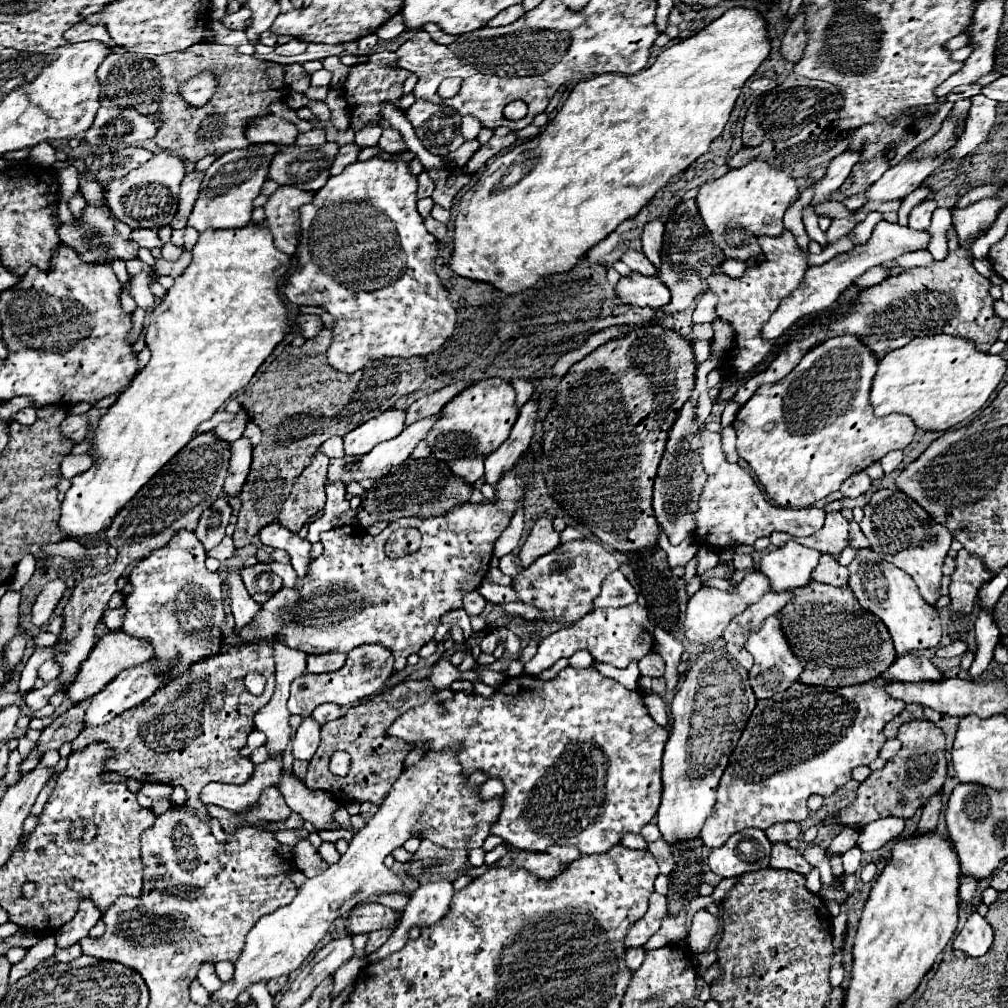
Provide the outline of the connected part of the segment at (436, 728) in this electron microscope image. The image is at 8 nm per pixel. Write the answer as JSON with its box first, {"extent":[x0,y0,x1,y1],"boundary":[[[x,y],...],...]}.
{"extent":[388,667,668,853],"boundary":[[[566,667],[556,679],[552,679],[548,683],[542,683],[538,677],[530,677],[530,675],[508,679],[502,687],[496,689],[496,695],[492,699],[482,699],[476,693],[470,693],[470,695],[454,693],[454,695],[456,697],[452,701],[442,703],[442,707],[436,705],[436,711],[432,711],[432,715],[426,711],[426,705],[406,711],[390,725],[388,735],[412,741],[418,749],[426,747],[426,751],[440,751],[444,747],[462,747],[458,753],[458,759],[460,759],[462,767],[466,769],[466,775],[472,775],[474,771],[482,769],[490,777],[502,777],[504,787],[506,787],[504,809],[500,813],[498,823],[494,823],[492,833],[502,837],[508,845],[516,847],[516,849],[526,849],[526,851],[546,851],[546,847],[550,847],[550,845],[574,845],[582,853],[606,853],[614,845],[620,845],[624,833],[640,833],[640,829],[646,823],[650,823],[652,817],[656,815],[660,797],[662,797],[660,769],[662,769],[662,751],[664,751],[664,743],[668,739],[668,729],[658,727],[654,723],[654,719],[650,719],[650,715],[646,713],[646,707],[644,707],[644,695],[640,691],[628,691],[618,681],[602,677],[594,667],[588,667],[588,669]]]}

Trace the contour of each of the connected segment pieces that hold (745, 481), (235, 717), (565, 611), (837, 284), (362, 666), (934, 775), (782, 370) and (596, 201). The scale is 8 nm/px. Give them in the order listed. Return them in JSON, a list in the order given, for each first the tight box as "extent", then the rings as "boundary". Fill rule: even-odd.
[{"extent":[694,431,826,549],"boundary":[[[702,431],[700,437],[704,439],[704,447],[700,449],[700,459],[708,473],[708,481],[698,501],[700,511],[694,513],[694,519],[698,521],[698,529],[694,535],[702,545],[708,545],[712,549],[722,549],[732,543],[754,545],[758,537],[770,537],[770,533],[774,531],[786,531],[792,537],[806,537],[822,529],[826,515],[824,509],[818,507],[784,509],[772,505],[768,499],[764,499],[762,489],[754,483],[752,475],[744,467],[726,461],[722,451],[722,433]]]},{"extent":[72,643,274,823],"boundary":[[[250,643],[250,645],[240,645],[240,647],[230,647],[224,653],[212,655],[210,659],[194,663],[186,673],[180,677],[172,679],[164,687],[160,687],[150,699],[146,699],[142,705],[132,707],[118,715],[112,721],[102,725],[102,727],[86,727],[74,741],[72,741],[72,751],[82,751],[86,745],[94,741],[104,741],[110,743],[116,751],[116,759],[108,763],[110,771],[116,771],[118,775],[132,777],[144,783],[164,783],[164,785],[180,785],[186,791],[186,807],[190,813],[198,815],[204,823],[210,823],[210,815],[206,811],[206,805],[200,801],[200,791],[204,785],[218,781],[218,783],[236,783],[242,785],[250,775],[254,773],[254,763],[248,757],[240,755],[240,749],[246,745],[246,739],[250,731],[254,729],[254,715],[258,709],[262,709],[268,701],[270,695],[274,693],[274,657],[272,657],[272,647],[268,643]],[[250,671],[260,671],[266,677],[266,691],[262,695],[252,695],[244,687],[244,677]]]},{"extent":[514,539,620,625],"boundary":[[[576,539],[558,545],[554,551],[542,555],[530,567],[526,567],[520,575],[514,577],[514,591],[520,603],[536,607],[542,617],[538,623],[560,625],[574,623],[594,611],[594,599],[600,595],[602,583],[608,573],[620,567],[618,559],[612,551],[602,547],[596,539]]]},{"extent":[762,223,930,341],"boundary":[[[878,223],[876,229],[874,229],[872,239],[866,245],[856,247],[850,253],[838,255],[838,257],[834,257],[832,261],[828,261],[828,263],[820,265],[820,267],[808,267],[808,271],[806,271],[804,281],[800,283],[800,287],[794,289],[794,293],[790,293],[786,299],[782,299],[778,311],[774,311],[772,319],[764,323],[762,337],[766,341],[778,339],[798,319],[802,319],[802,317],[806,317],[810,313],[818,313],[822,309],[828,309],[840,297],[840,293],[846,287],[850,287],[868,269],[872,269],[876,265],[882,265],[884,261],[892,261],[892,259],[896,259],[896,257],[900,257],[904,253],[926,249],[928,243],[930,243],[930,233],[928,231],[910,231],[908,227],[900,227],[900,225],[892,225],[892,223]]]},{"extent":[288,645,394,717],"boundary":[[[360,645],[348,653],[348,661],[340,671],[322,673],[322,675],[304,675],[292,683],[292,693],[288,699],[288,709],[292,715],[310,717],[312,711],[322,703],[336,703],[340,707],[350,707],[370,695],[374,695],[386,679],[392,675],[394,657],[382,645]]]},{"extent":[836,721,946,829],"boundary":[[[912,721],[900,727],[898,739],[902,741],[902,749],[894,759],[886,763],[884,769],[874,771],[860,787],[858,797],[852,805],[842,809],[836,815],[840,825],[850,825],[856,829],[866,827],[868,823],[882,819],[882,817],[912,817],[920,807],[924,807],[930,795],[940,793],[946,777],[946,737],[936,723],[930,721]]]},{"extent":[732,247,1002,407],"boundary":[[[960,247],[954,253],[948,253],[944,261],[934,261],[928,267],[914,267],[906,269],[898,277],[888,277],[880,285],[870,287],[858,295],[858,299],[852,303],[852,311],[842,317],[830,317],[822,323],[804,325],[798,329],[794,337],[788,339],[788,345],[782,347],[778,357],[770,363],[770,367],[756,377],[752,377],[748,383],[744,383],[736,395],[732,397],[734,403],[740,407],[756,393],[758,387],[766,383],[776,383],[782,377],[786,377],[806,355],[808,349],[816,347],[818,343],[840,337],[840,335],[858,335],[866,347],[876,355],[876,359],[882,359],[882,355],[888,355],[890,351],[904,347],[910,343],[910,339],[918,335],[956,335],[964,337],[976,343],[976,349],[982,353],[988,353],[990,347],[998,341],[998,331],[1002,329],[1002,319],[994,313],[994,299],[990,297],[990,281],[982,277],[974,265],[974,255],[970,247]]]},{"extent":[448,7,770,295],"boundary":[[[736,7],[736,9],[726,11],[720,19],[710,23],[698,35],[684,39],[684,41],[668,47],[666,51],[662,51],[656,57],[656,61],[650,67],[642,69],[640,73],[634,73],[634,75],[606,73],[606,75],[598,75],[588,81],[580,81],[572,89],[570,97],[564,101],[564,105],[556,113],[556,117],[544,127],[544,131],[536,139],[514,145],[508,153],[500,155],[492,165],[486,167],[486,171],[480,175],[476,185],[472,185],[464,193],[464,197],[458,203],[458,215],[454,219],[454,249],[452,249],[452,257],[448,261],[448,267],[460,277],[490,283],[496,289],[504,291],[506,295],[522,293],[522,291],[530,289],[538,279],[544,279],[548,275],[570,271],[578,263],[578,259],[584,257],[598,241],[606,239],[612,231],[616,231],[616,227],[622,221],[634,217],[644,207],[644,203],[648,203],[654,197],[654,193],[658,189],[666,187],[666,183],[674,175],[680,175],[688,165],[692,165],[700,155],[704,155],[708,151],[710,143],[722,133],[724,125],[728,123],[728,117],[732,113],[736,97],[740,95],[740,89],[744,87],[748,77],[754,75],[754,71],[768,57],[768,53],[770,53],[770,41],[766,37],[766,21],[760,17],[758,11]]]}]

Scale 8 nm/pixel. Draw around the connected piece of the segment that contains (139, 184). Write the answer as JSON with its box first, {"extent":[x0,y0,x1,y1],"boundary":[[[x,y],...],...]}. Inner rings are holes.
{"extent":[106,153,184,229],"boundary":[[[158,153],[142,167],[130,171],[126,177],[112,181],[106,191],[112,213],[132,229],[160,229],[170,225],[178,213],[178,191],[184,179],[184,161],[170,153]]]}

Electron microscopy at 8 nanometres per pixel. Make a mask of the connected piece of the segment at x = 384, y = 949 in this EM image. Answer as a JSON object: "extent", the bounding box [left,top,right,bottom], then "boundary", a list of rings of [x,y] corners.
{"extent":[368,881,454,961],"boundary":[[[434,881],[434,883],[418,887],[410,895],[410,901],[404,909],[404,917],[400,925],[394,929],[390,939],[378,951],[368,955],[368,959],[378,961],[402,949],[408,941],[410,927],[428,927],[440,921],[446,915],[446,911],[450,909],[452,895],[454,895],[454,887],[450,881]]]}

